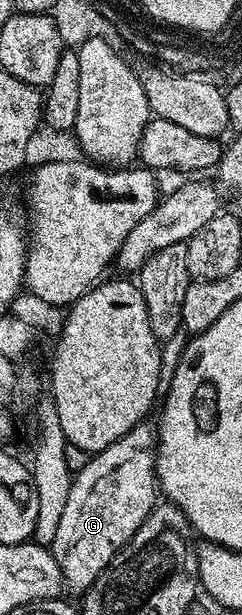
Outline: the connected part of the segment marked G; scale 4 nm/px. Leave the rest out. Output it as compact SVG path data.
M145 419L135 425L122 439L110 443L100 453L93 453L88 462L75 470L70 493L66 498L66 507L58 522L58 529L50 536L50 548L58 567L64 576L64 584L77 595L83 595L98 579L100 572L115 559L117 553L142 527L142 523L151 515L158 503L158 482L156 479L156 442L158 429L151 420Z

